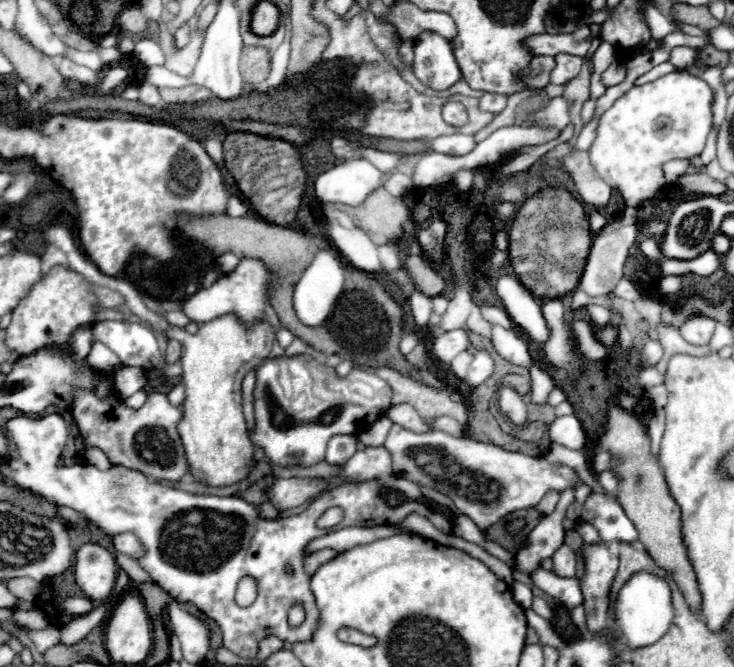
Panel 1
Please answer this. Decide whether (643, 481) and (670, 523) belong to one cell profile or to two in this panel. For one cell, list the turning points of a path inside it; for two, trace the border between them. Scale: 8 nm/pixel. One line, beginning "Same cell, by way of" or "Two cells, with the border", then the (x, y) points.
Same cell, by way of (664, 518)

